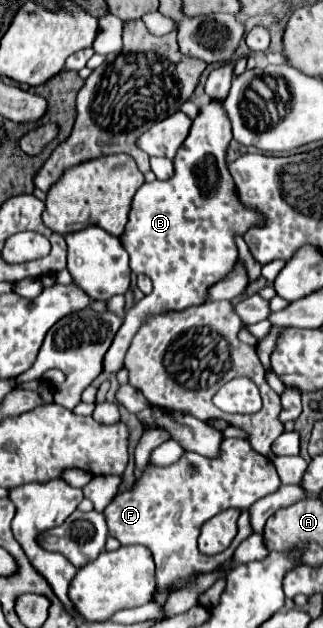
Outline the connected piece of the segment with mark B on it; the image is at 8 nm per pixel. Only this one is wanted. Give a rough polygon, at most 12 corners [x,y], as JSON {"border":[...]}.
{"border":[[219,102],[173,178],[133,196],[121,244],[153,292],[127,310],[105,372],[151,316],[207,302],[265,218],[227,170]]}

